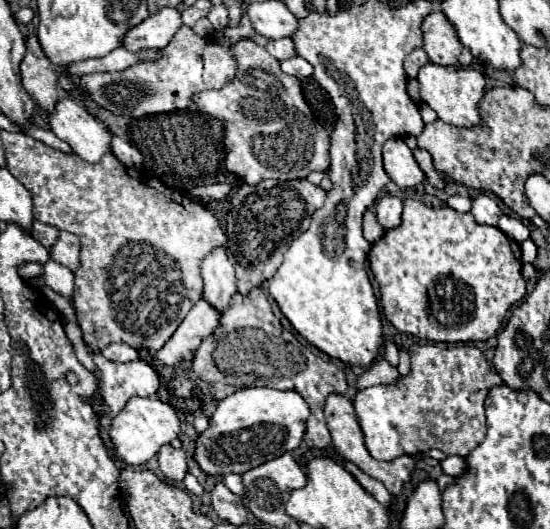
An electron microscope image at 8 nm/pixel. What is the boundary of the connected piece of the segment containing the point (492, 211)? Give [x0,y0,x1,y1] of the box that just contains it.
[471,194,501,226]

